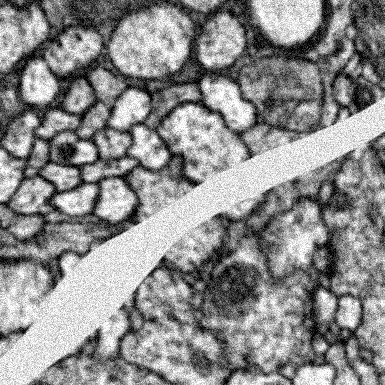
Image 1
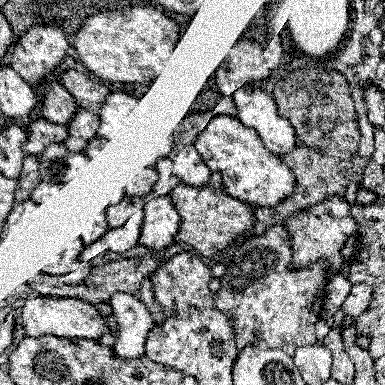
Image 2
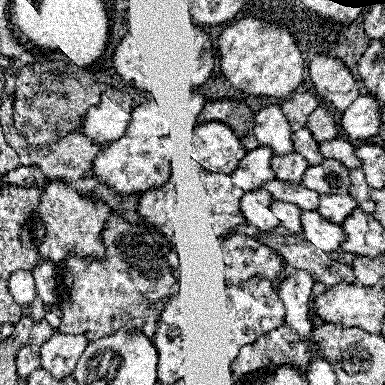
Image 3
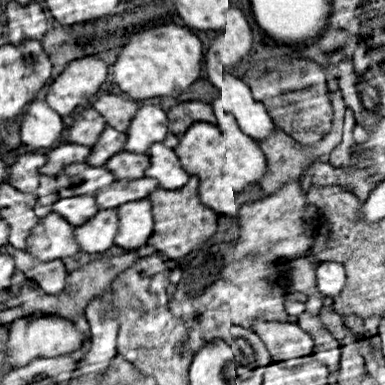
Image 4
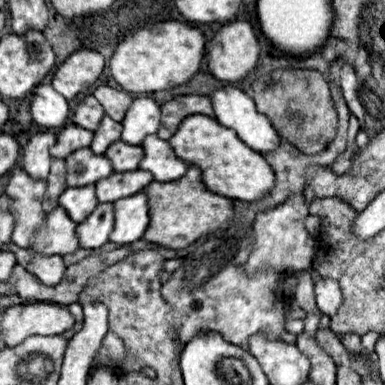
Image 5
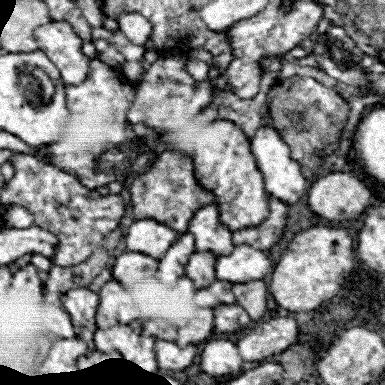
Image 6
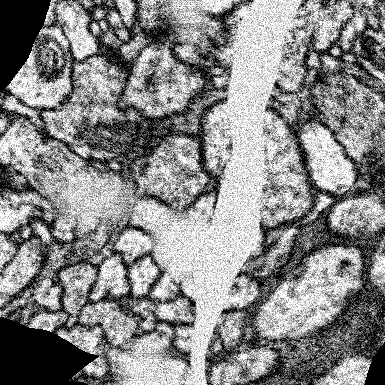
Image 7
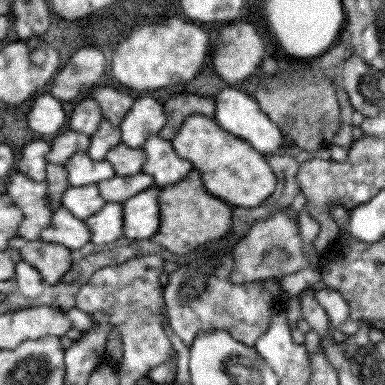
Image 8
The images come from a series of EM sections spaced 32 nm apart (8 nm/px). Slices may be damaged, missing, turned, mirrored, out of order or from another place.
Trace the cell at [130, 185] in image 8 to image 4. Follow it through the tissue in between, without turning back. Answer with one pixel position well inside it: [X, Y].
[129, 190]

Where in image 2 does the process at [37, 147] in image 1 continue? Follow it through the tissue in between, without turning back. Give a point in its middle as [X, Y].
[28, 180]

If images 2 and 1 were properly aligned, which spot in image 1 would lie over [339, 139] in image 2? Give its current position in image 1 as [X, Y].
[301, 114]

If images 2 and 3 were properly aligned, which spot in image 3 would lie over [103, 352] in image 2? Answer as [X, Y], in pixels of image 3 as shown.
[315, 330]

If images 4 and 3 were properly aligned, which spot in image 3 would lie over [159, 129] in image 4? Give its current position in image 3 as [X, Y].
[261, 130]

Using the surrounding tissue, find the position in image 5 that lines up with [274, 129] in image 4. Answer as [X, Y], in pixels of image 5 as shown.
[278, 140]

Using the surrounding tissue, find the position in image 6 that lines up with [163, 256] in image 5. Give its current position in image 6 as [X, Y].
[123, 196]

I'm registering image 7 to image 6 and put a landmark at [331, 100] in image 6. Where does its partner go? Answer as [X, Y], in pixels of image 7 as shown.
[378, 102]

